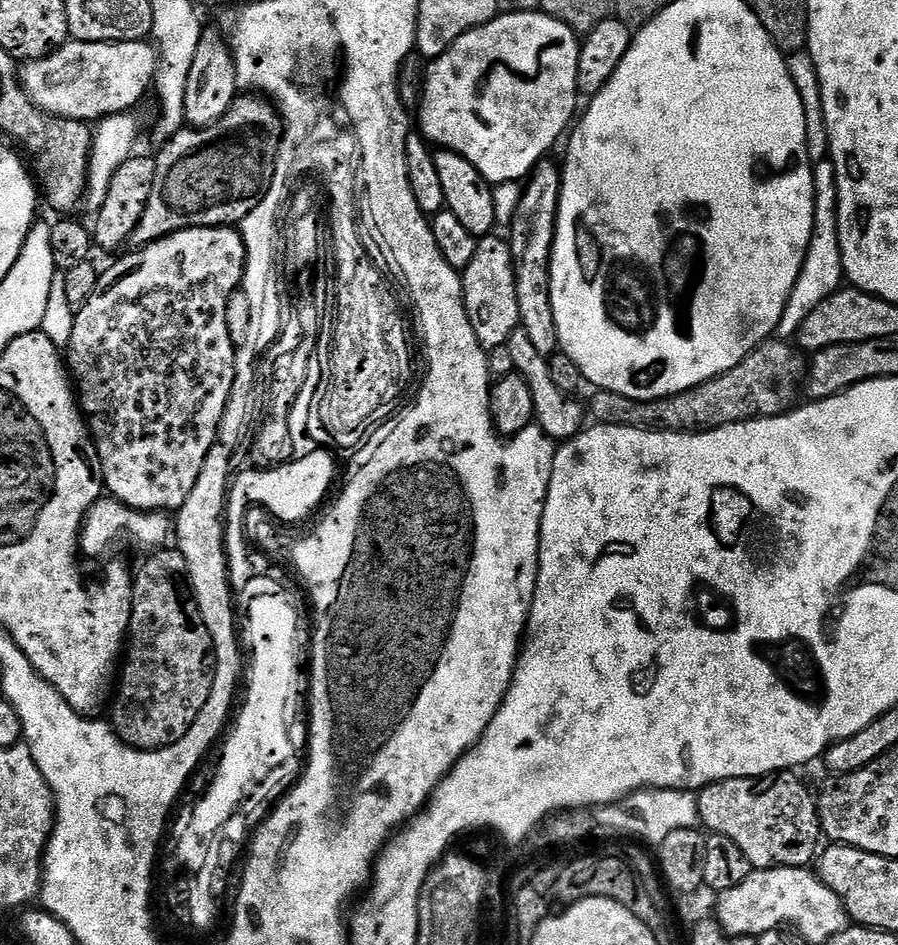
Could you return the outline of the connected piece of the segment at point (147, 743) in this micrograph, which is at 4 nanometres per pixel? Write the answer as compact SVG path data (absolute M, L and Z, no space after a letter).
M165 546L149 556L152 557L140 569L135 569L132 577L132 613L122 663L118 668L120 685L114 688L110 719L110 727L117 738L142 752L170 746L178 742L190 726L194 726L194 718L202 714L202 706L206 706L206 698L210 698L216 673L214 642L210 638L210 630L206 630L206 622L190 587L186 558L176 546Z

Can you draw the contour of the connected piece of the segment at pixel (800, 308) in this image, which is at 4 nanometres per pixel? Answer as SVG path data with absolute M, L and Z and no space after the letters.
M831 159L821 160L815 165L814 171L816 174L814 234L810 238L810 246L806 250L806 262L802 262L798 282L794 282L794 290L790 290L786 310L782 310L782 318L778 318L778 326L774 333L775 339L785 342L791 341L799 333L802 322L806 322L806 318L810 318L810 314L814 314L814 310L818 310L818 306L822 306L822 302L826 302L826 298L841 291L846 280L842 250L838 242L836 167L832 164Z

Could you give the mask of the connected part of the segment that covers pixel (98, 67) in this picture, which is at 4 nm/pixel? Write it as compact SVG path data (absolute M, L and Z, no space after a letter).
M69 39L58 51L52 52L49 56L43 56L41 60L27 61L19 69L18 80L22 85L25 94L32 100L32 105L40 111L48 113L49 116L61 116L67 120L83 120L85 122L99 122L108 116L117 116L119 112L132 112L135 104L143 98L144 94L153 87L155 68L157 62L157 50L148 40L135 40L134 42L82 42L81 40Z

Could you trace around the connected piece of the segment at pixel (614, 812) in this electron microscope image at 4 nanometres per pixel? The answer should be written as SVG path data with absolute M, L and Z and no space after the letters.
M641 788L639 792L632 792L614 804L599 805L595 809L594 815L596 823L601 829L609 828L612 832L625 832L626 835L637 836L638 839L645 840L652 846L659 846L667 836L674 834L674 830L686 830L700 824L700 811L696 798L696 792L679 792L673 788Z

